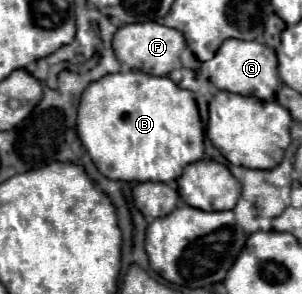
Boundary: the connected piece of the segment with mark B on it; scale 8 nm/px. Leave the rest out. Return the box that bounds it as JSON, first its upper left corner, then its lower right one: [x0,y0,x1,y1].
[76,70,204,182]

